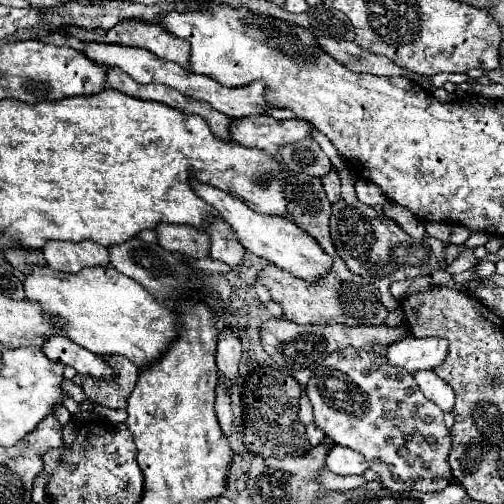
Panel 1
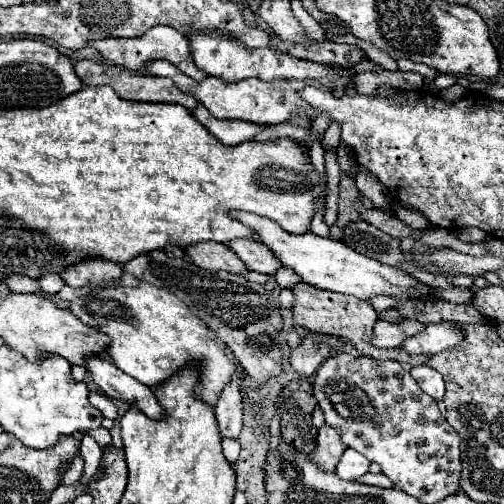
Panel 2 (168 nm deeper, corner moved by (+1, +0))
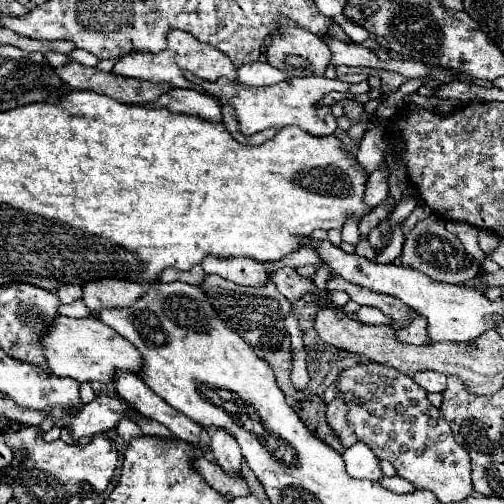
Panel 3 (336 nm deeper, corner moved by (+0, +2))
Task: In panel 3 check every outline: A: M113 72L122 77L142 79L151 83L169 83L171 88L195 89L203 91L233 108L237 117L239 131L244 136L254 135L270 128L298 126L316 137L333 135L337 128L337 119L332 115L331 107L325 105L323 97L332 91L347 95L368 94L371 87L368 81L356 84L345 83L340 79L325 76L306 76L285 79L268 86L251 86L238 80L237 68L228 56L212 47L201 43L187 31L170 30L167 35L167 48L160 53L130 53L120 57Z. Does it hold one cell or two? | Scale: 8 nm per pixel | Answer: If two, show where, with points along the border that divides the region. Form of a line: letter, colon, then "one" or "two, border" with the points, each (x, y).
A: two, border (237, 80), (220, 76), (209, 81), (186, 73), (185, 75), (200, 90)

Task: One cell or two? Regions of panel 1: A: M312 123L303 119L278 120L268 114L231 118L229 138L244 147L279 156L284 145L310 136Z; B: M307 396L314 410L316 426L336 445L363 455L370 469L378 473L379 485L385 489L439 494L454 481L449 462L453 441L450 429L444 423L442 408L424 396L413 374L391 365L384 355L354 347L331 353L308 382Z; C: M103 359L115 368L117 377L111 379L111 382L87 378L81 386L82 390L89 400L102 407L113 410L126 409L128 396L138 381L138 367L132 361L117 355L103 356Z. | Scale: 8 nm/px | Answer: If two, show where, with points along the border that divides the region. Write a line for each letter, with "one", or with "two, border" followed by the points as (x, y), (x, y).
A: one
B: one
C: one

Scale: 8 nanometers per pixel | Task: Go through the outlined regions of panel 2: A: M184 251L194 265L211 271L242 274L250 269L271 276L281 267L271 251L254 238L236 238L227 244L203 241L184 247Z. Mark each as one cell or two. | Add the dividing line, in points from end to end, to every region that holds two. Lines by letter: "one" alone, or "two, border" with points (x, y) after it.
A: two, border (226, 245), (238, 256), (248, 268)

